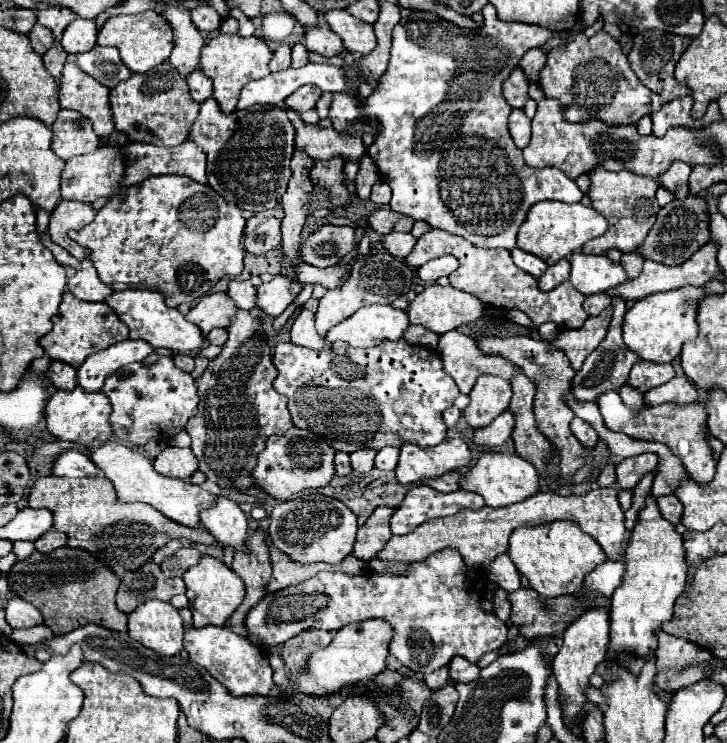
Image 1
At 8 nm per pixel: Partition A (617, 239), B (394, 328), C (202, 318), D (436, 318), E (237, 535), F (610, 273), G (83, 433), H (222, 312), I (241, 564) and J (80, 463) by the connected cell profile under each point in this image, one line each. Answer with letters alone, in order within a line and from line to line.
A
B
C H
D
E
F
G
I
J

